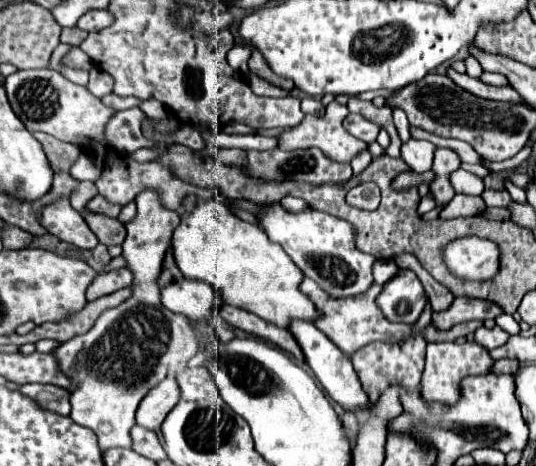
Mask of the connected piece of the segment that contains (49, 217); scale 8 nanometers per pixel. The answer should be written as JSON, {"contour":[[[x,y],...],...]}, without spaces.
{"contour":[[[55,201],[53,205],[47,205],[41,213],[41,225],[51,235],[81,249],[93,249],[99,243],[81,213],[77,213],[69,201]]]}

